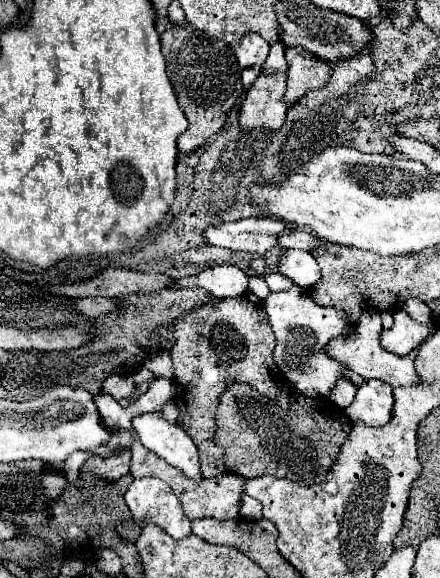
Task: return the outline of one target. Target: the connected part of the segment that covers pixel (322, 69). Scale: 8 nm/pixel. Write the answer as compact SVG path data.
M285 46L285 58L289 68L287 68L287 90L283 102L287 106L299 102L309 90L323 88L331 76L329 64L321 58L315 58L315 54L303 50L301 46Z

